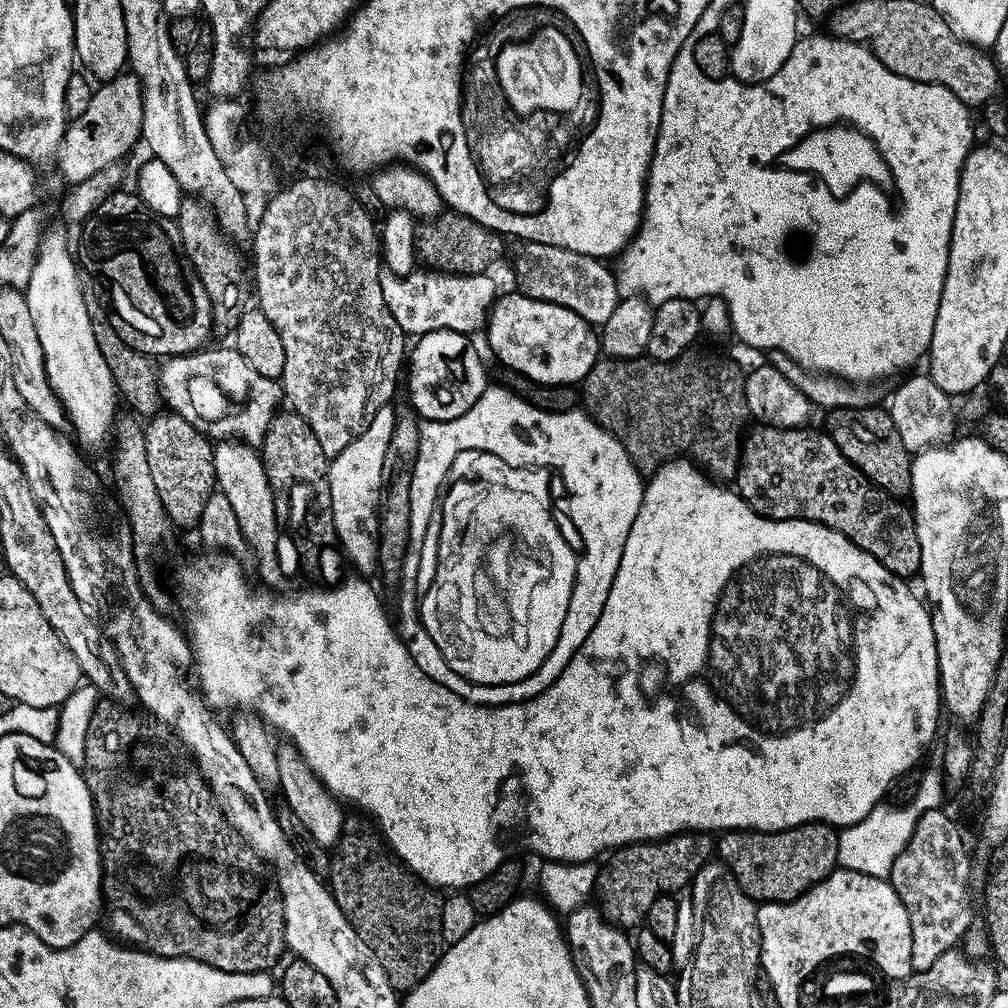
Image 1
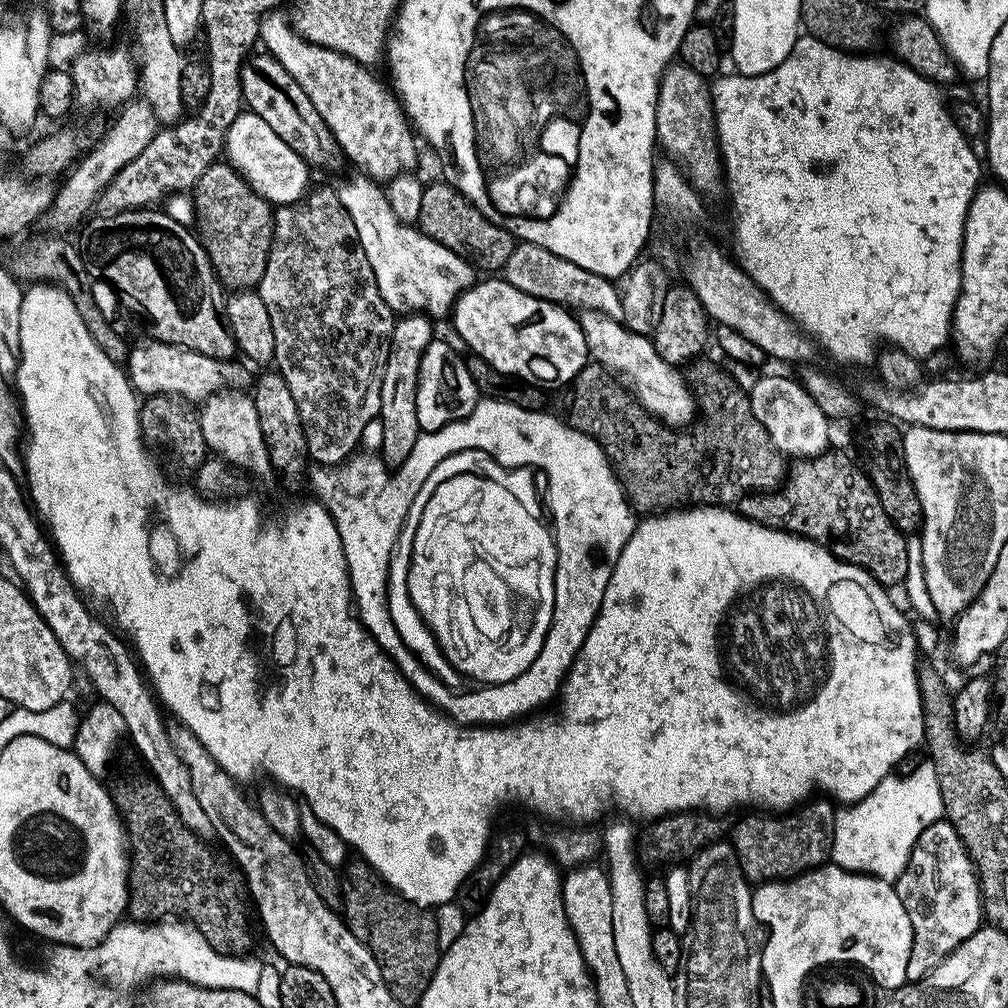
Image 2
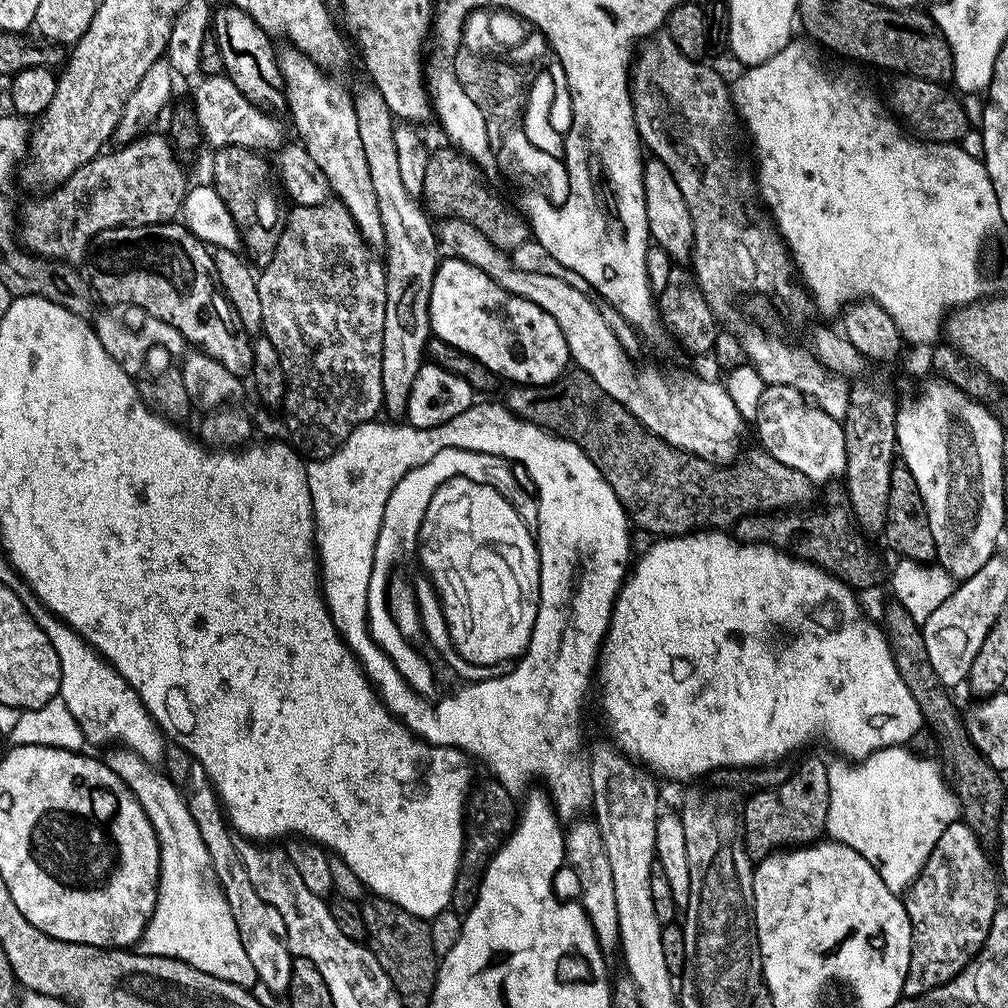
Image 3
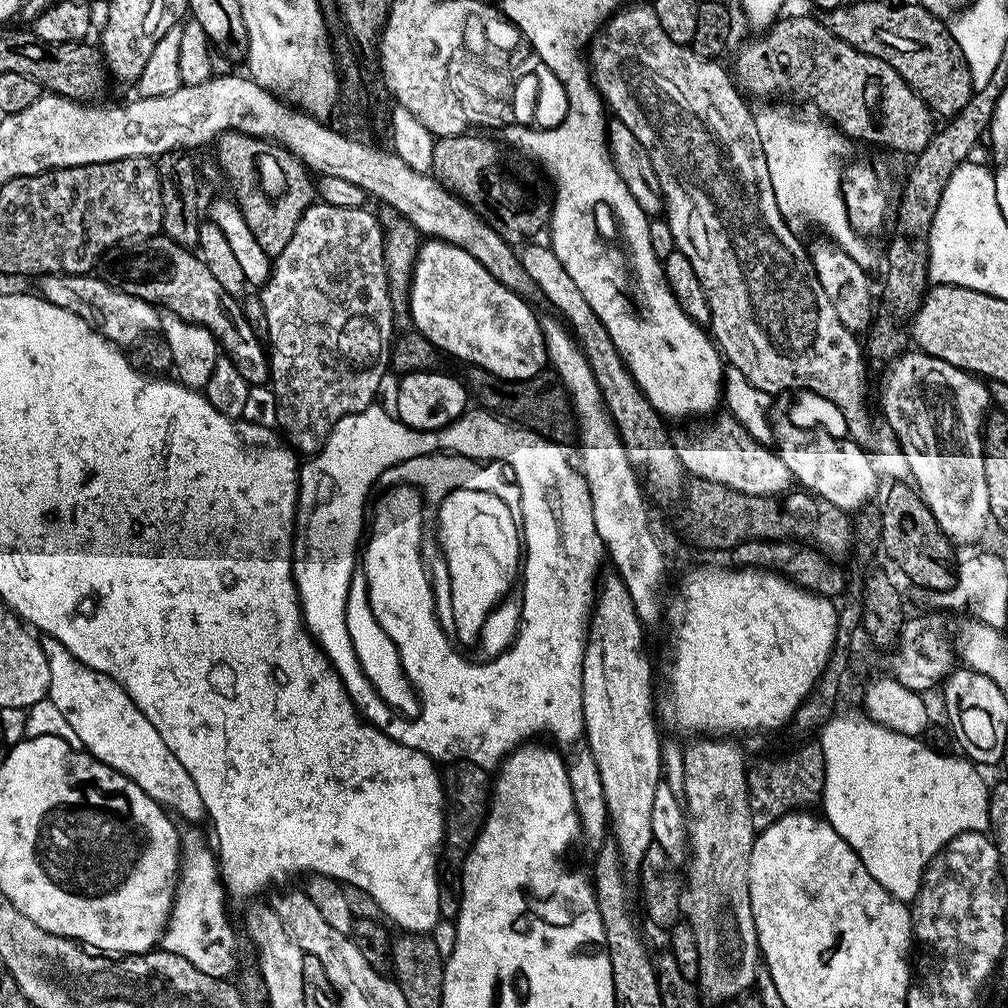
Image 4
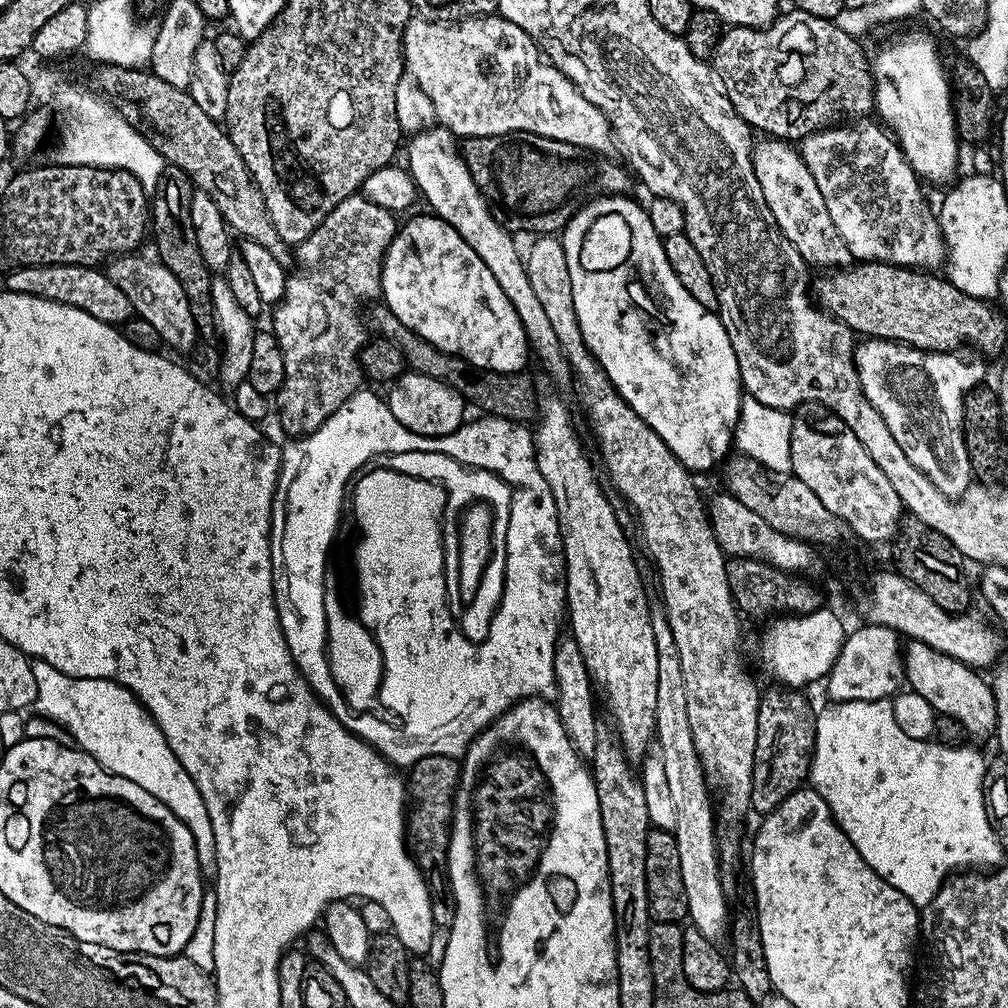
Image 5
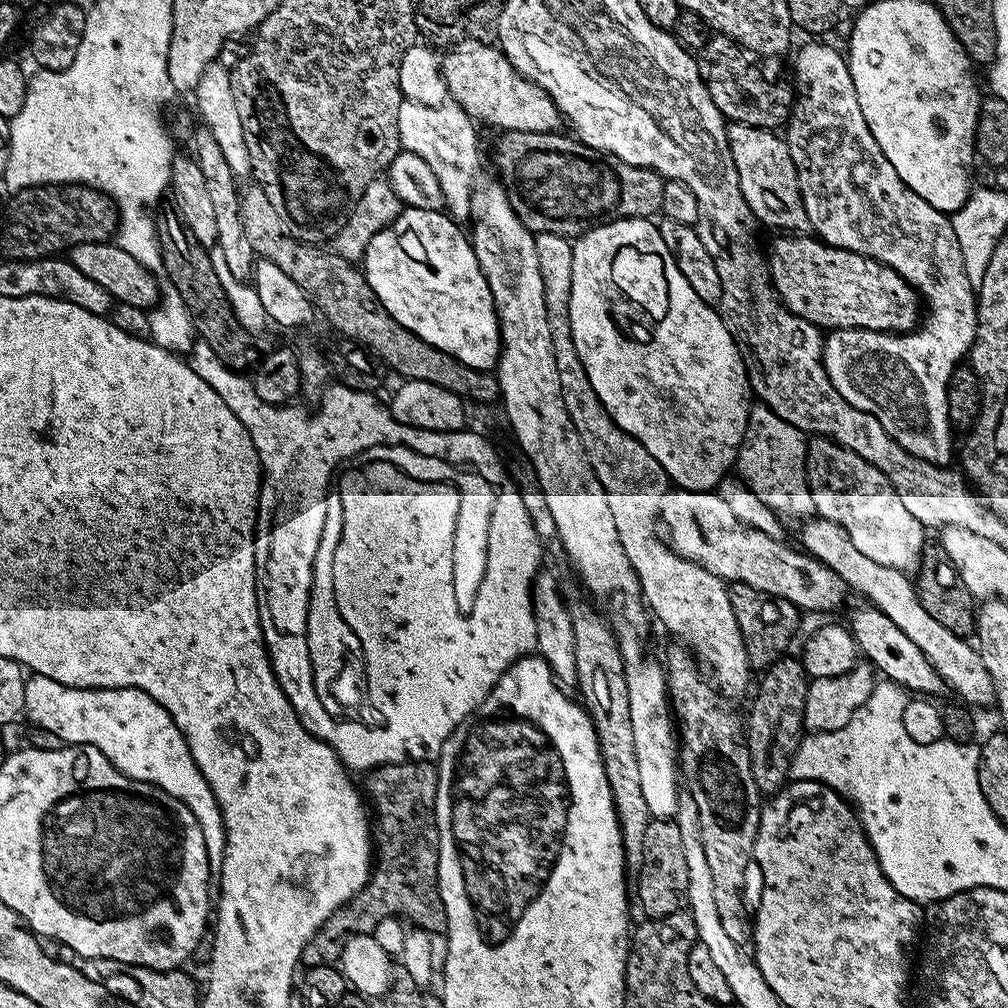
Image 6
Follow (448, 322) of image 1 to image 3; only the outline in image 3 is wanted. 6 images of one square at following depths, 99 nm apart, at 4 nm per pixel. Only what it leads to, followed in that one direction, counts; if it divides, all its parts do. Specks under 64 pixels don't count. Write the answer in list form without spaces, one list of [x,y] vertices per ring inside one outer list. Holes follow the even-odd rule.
[[[291,46],[279,49],[278,63],[286,106],[292,114],[293,122],[296,123],[296,132],[300,135],[299,143],[308,151],[310,158],[318,162],[318,170],[326,174],[326,182],[332,188],[332,196],[346,206],[350,218],[354,218],[358,230],[369,245],[383,245],[382,214],[378,214],[378,198],[374,194],[374,182],[370,182],[370,166],[366,166],[366,150],[362,150],[362,138],[358,135],[358,114],[353,95],[350,92],[349,94],[343,92],[334,81],[327,80],[324,77],[327,75],[320,65],[315,64],[308,56],[297,52]]]

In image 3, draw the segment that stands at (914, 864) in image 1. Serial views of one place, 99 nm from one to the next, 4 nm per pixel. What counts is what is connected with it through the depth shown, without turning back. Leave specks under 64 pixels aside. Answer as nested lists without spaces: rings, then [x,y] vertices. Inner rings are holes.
[[[957,822],[942,830],[942,838],[934,846],[930,858],[922,866],[916,881],[903,893],[904,909],[910,918],[912,927],[912,953],[910,966],[904,983],[904,996],[921,996],[926,990],[934,990],[934,986],[942,986],[950,982],[980,953],[980,948],[988,941],[990,922],[994,918],[998,901],[996,901],[996,884],[998,872],[988,861],[984,853],[981,837],[970,825]]]

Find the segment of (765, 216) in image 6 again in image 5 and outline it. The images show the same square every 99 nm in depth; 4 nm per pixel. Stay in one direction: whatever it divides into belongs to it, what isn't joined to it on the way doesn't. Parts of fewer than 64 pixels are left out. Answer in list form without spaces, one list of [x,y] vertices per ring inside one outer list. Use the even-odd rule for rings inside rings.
[[[760,138],[752,145],[752,165],[758,174],[766,206],[770,206],[770,214],[774,214],[783,236],[798,250],[809,267],[822,266],[824,270],[851,267],[854,262],[852,252],[835,229],[822,192],[799,151],[787,141]]]

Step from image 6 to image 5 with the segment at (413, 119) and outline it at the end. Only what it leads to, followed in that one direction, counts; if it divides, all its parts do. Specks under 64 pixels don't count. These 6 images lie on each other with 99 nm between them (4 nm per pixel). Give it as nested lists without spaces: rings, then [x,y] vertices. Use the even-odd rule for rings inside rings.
[[[433,126],[422,132],[415,133],[407,141],[408,161],[406,167],[412,174],[412,181],[416,183],[417,193],[429,204],[431,211],[444,220],[486,262],[486,270],[494,274],[498,286],[502,286],[502,294],[510,298],[518,318],[528,335],[528,341],[533,348],[535,357],[544,360],[544,368],[556,379],[556,384],[564,388],[573,383],[572,370],[568,366],[568,359],[564,357],[564,344],[554,334],[554,326],[550,326],[547,315],[538,302],[530,286],[530,278],[526,278],[526,270],[522,259],[522,252],[516,249],[513,233],[506,231],[492,216],[492,210],[488,207],[487,200],[480,195],[478,186],[470,174],[462,155],[461,145],[457,137],[446,127]]]

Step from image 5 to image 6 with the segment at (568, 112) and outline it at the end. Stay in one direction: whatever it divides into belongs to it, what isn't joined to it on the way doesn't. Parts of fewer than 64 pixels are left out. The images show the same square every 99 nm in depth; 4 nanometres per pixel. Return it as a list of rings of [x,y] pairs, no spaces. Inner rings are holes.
[[[460,42],[453,52],[443,53],[442,71],[447,95],[473,121],[486,122],[499,131],[557,132],[563,125],[560,109],[547,91],[520,75],[499,47],[484,42]]]

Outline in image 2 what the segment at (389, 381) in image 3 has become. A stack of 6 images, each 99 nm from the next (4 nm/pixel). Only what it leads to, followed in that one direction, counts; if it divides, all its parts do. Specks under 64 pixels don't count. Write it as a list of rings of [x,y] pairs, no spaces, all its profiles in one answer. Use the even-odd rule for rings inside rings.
[[[404,314],[397,319],[390,350],[386,358],[386,370],[382,374],[382,394],[380,395],[380,449],[379,455],[385,464],[398,466],[406,462],[410,450],[418,447],[422,429],[418,426],[418,370],[422,366],[422,354],[434,339],[433,321],[424,314]]]

